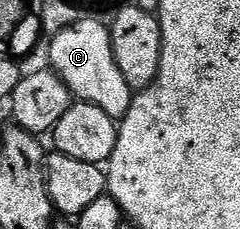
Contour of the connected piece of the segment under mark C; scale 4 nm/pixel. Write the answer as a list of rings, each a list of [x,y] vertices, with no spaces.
[[[82,16],[75,24],[63,28],[63,32],[52,35],[50,42],[53,43],[49,46],[50,63],[48,62],[48,65],[53,73],[58,74],[64,80],[74,99],[95,104],[99,108],[103,108],[103,112],[107,112],[107,116],[118,120],[127,116],[135,92],[129,87],[127,80],[123,80],[123,72],[119,72],[119,64],[115,64],[115,52],[111,48],[111,36],[106,23],[101,23],[97,18]]]

